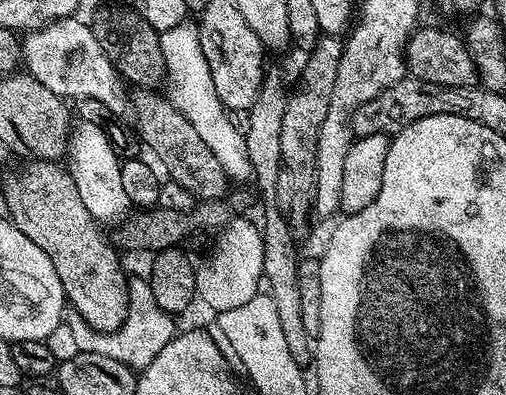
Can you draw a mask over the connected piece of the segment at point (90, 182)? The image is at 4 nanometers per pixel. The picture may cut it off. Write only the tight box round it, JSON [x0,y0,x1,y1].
[67,123,131,224]

